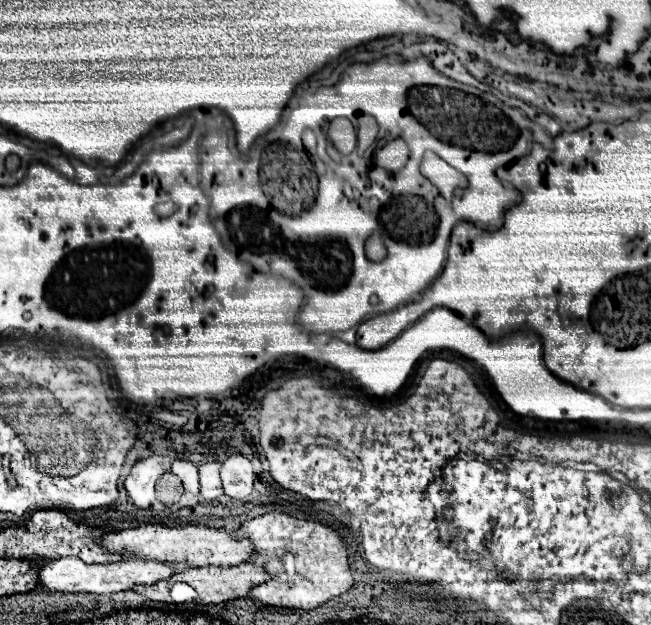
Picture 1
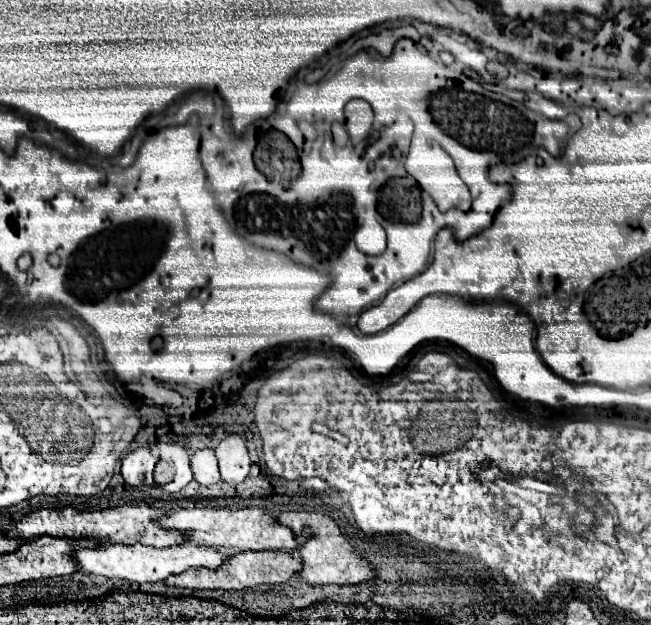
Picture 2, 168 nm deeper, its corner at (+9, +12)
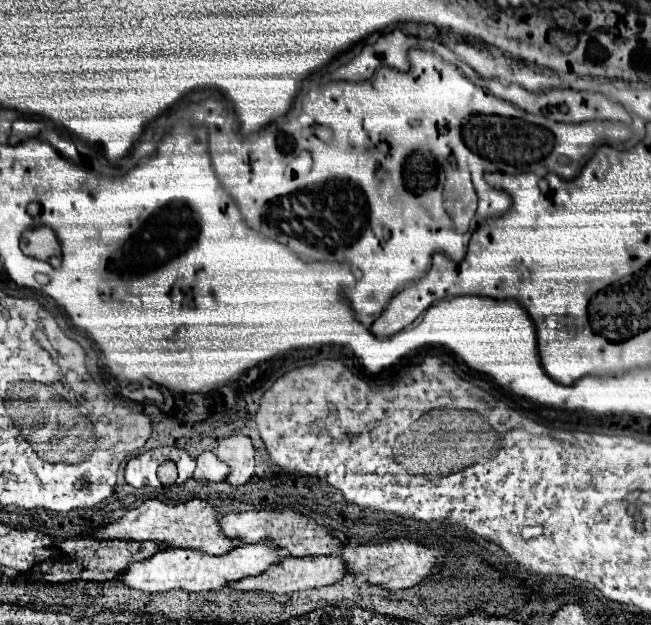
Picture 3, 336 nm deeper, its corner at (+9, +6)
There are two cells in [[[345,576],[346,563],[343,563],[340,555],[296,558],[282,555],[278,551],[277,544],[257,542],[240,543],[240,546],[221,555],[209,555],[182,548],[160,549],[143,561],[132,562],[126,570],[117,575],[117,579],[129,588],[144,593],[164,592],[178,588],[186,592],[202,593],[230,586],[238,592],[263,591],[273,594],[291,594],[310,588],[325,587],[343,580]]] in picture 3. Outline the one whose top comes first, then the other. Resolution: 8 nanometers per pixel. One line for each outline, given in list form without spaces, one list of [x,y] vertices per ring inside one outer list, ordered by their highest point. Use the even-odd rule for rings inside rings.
[[[272,542],[240,543],[235,549],[221,555],[209,555],[203,552],[182,548],[160,549],[151,557],[132,562],[126,570],[117,575],[117,579],[129,588],[144,593],[164,592],[171,589],[182,589],[191,593],[202,593],[208,590],[220,590],[231,582],[242,581],[245,577],[257,576],[278,564],[284,555],[278,551],[277,544]]]
[[[286,555],[276,565],[257,576],[245,577],[242,581],[231,582],[230,587],[238,592],[263,591],[273,594],[291,594],[307,589],[325,587],[343,580],[346,576],[346,563],[343,563],[340,555],[318,555],[296,558]]]

